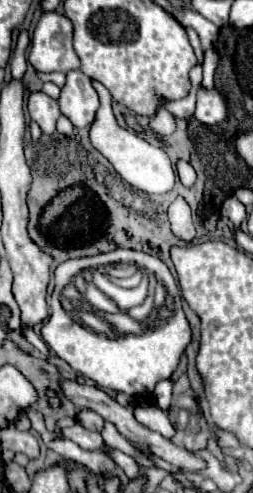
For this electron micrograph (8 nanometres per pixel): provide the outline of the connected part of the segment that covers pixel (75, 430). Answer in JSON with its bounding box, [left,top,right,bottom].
[61,423,101,451]

